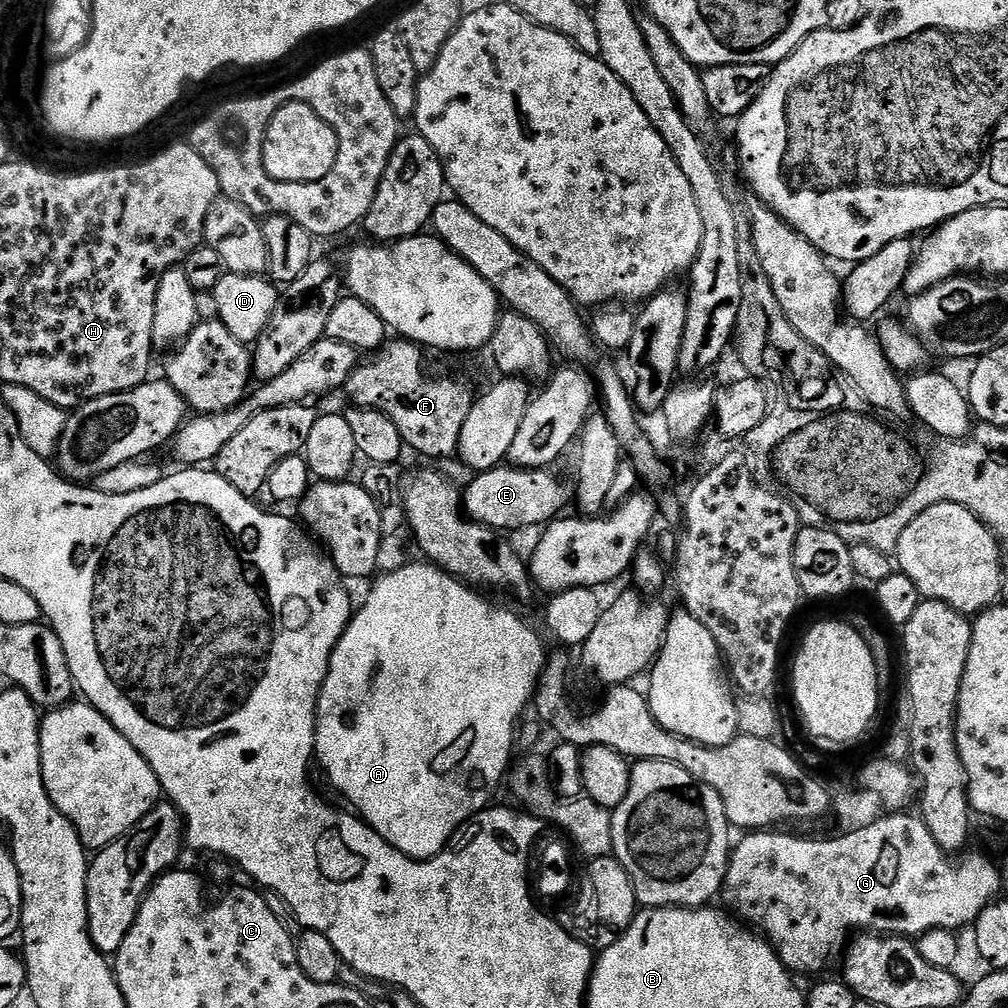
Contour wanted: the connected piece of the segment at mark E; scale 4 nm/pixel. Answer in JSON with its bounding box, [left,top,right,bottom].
[462,466,570,534]

